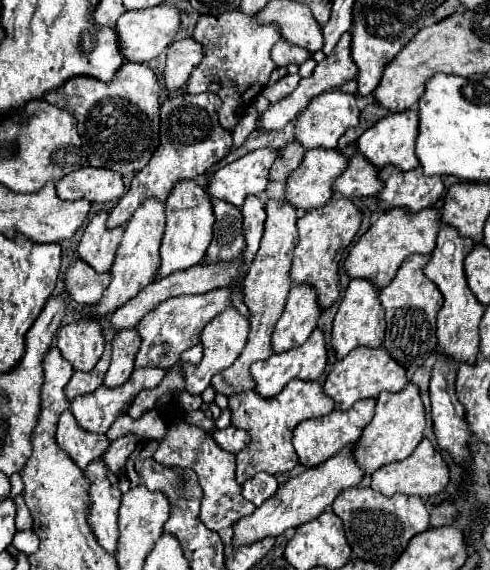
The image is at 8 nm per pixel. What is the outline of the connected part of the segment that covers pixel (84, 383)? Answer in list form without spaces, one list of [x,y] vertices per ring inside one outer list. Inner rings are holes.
[[[107,344],[101,360],[97,362],[97,366],[91,372],[75,372],[69,380],[69,384],[65,386],[65,398],[73,400],[77,396],[95,392],[101,384],[103,384],[103,376],[107,372],[109,366],[109,358],[111,358],[111,344]]]

